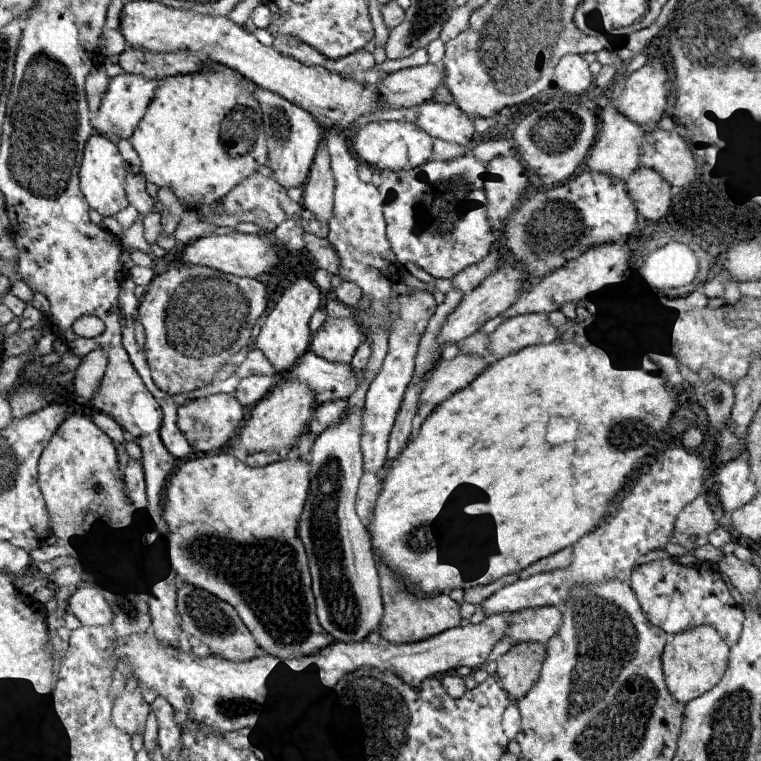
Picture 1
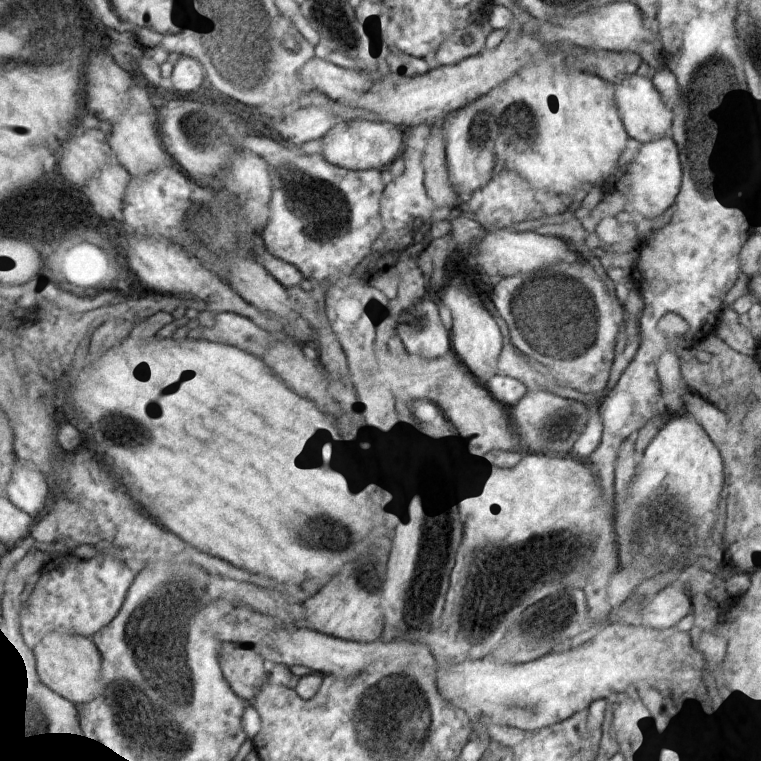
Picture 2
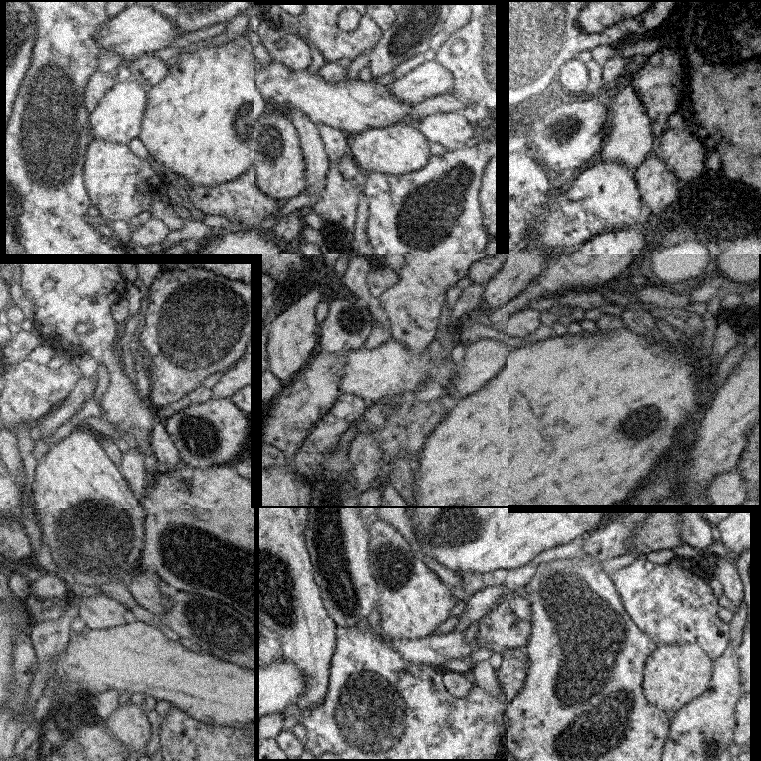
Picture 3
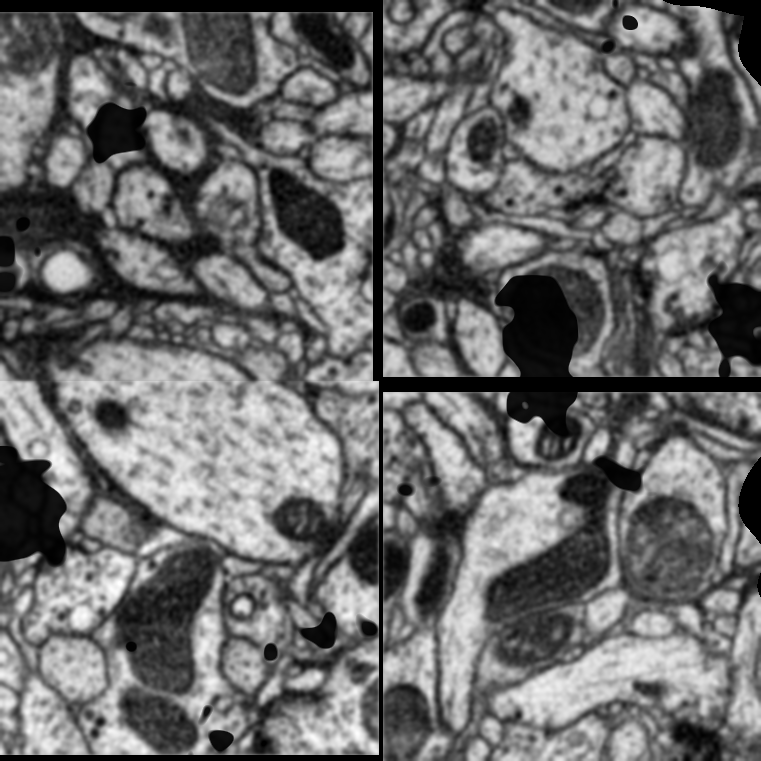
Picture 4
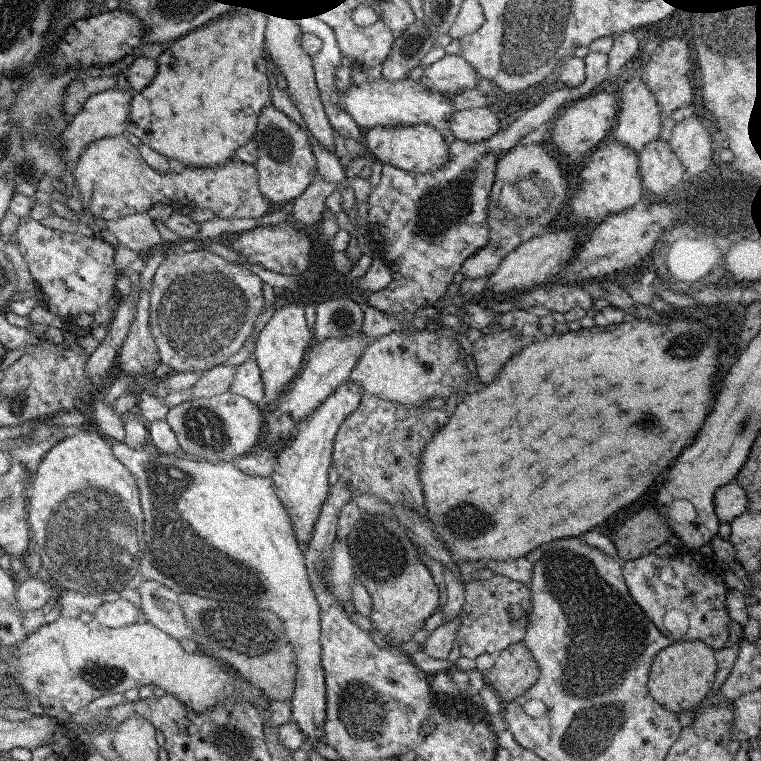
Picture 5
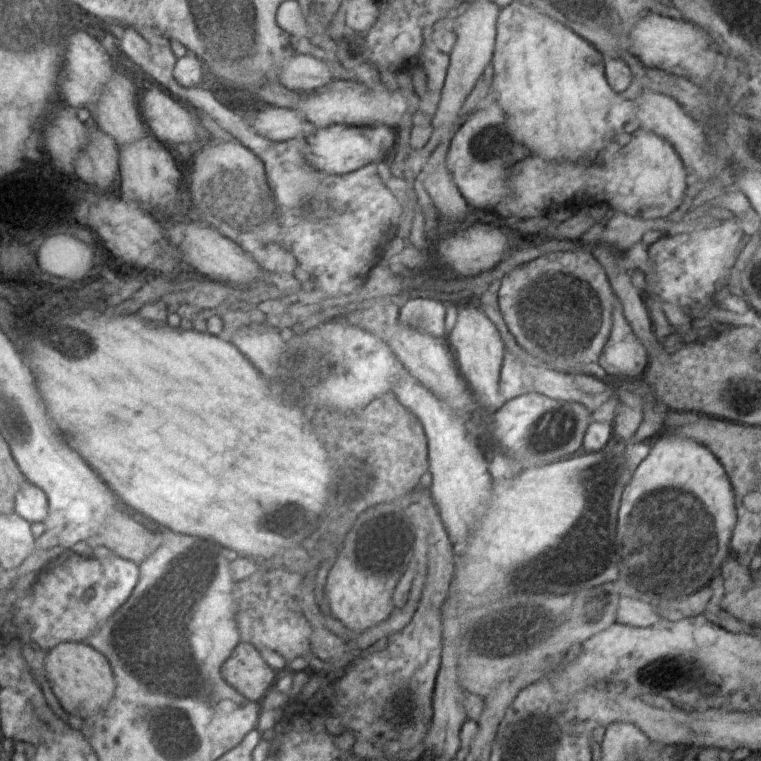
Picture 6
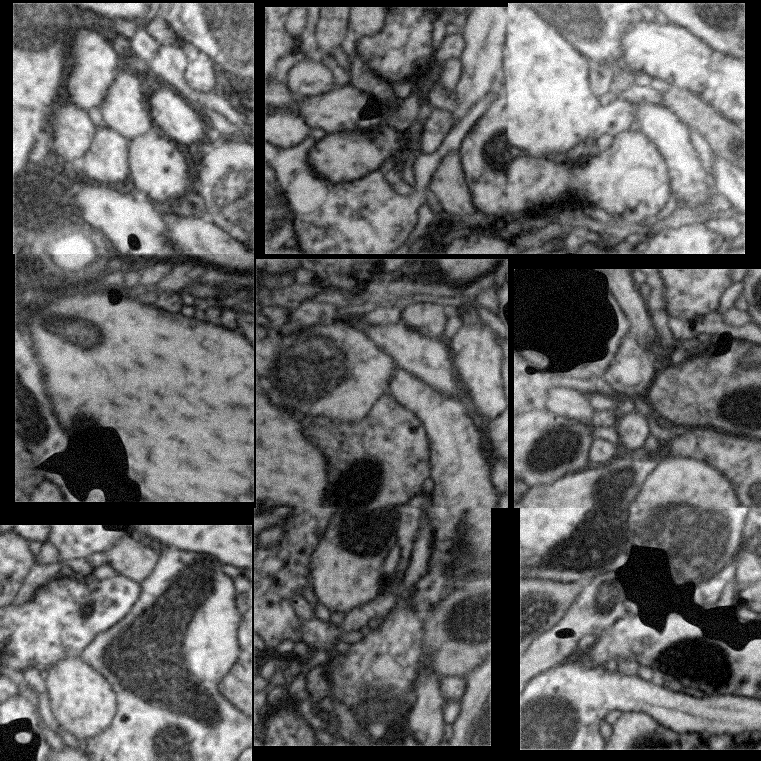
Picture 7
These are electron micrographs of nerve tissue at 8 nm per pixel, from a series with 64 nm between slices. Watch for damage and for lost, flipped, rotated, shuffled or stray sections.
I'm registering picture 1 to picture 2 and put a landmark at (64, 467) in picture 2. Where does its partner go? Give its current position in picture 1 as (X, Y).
(696, 467)

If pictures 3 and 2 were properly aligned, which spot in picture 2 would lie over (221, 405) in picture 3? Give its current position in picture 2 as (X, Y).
(535, 395)

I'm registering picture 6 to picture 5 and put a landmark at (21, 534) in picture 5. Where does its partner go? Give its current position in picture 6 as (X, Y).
(739, 534)

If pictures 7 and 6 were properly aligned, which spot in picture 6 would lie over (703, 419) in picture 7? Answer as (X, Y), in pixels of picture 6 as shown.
(697, 404)

